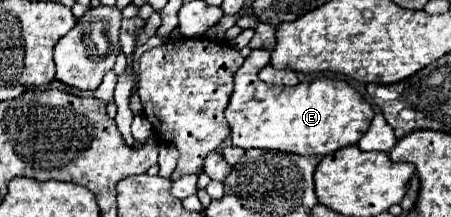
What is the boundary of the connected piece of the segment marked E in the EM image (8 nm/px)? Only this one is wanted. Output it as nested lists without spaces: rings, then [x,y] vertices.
[[[254,48],[234,74],[234,92],[226,108],[226,120],[232,128],[232,144],[244,150],[264,148],[294,152],[302,156],[326,156],[338,148],[356,144],[368,132],[374,110],[364,96],[344,80],[316,78],[296,86],[270,86],[258,78],[258,72],[270,63],[271,52]]]

